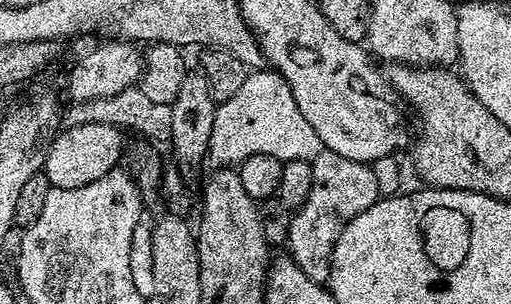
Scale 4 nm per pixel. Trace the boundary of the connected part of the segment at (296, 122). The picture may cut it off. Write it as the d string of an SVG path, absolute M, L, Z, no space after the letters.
M256 68L245 77L242 88L230 100L217 105L208 158L228 168L255 154L274 156L282 163L296 158L312 160L321 149L314 128L298 112L298 104L294 104L294 96L284 78L271 68Z

